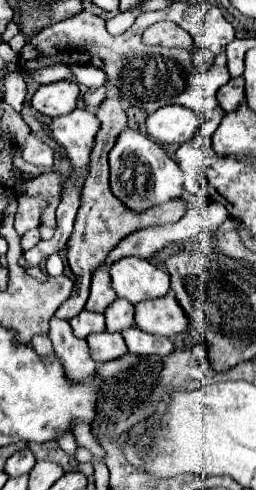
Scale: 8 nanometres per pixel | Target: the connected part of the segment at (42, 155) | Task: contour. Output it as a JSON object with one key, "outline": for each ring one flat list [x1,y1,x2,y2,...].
{"outline":[[28,137,26,145,22,147,22,157,34,165,52,165,54,163,54,151,36,137]]}

